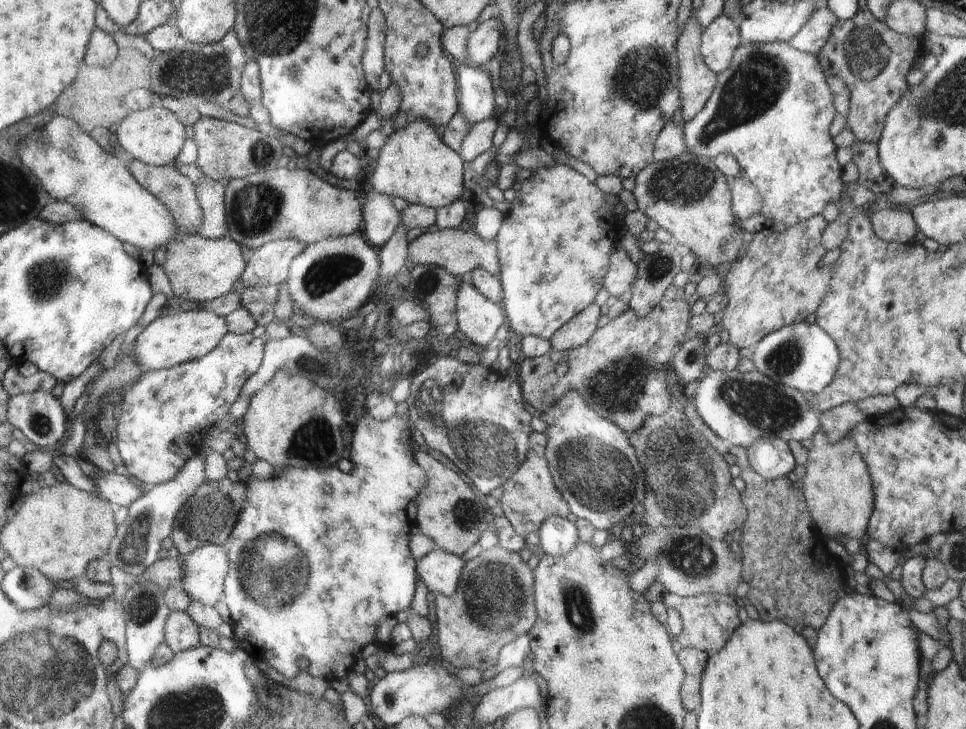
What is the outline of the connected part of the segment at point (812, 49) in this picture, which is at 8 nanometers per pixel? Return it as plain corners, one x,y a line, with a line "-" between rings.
826,6
815,10
808,21
787,43
798,50
812,53
815,57
826,44
838,18

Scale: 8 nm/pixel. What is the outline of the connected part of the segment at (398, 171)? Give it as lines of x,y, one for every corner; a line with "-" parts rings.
413,120
410,124
398,127
396,130
387,131
388,137
380,149
375,170
372,174
373,190
391,197
399,196
408,203
438,207
448,206
456,199
462,198
464,192
463,158
454,152
441,139
440,128
423,120

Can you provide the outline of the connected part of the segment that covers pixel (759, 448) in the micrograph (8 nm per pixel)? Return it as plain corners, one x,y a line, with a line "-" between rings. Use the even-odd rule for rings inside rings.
776,437
756,439
747,450
750,466
767,479
786,477
797,465
788,443

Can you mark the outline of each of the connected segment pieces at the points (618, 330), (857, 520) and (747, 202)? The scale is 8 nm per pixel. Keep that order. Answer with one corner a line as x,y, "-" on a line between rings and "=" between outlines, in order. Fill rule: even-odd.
662,299
646,316
640,318
632,309
610,319
608,324
597,328
594,334
582,345
567,351
550,349
544,356
528,358
519,364
519,382
521,393
526,403
530,403
538,412
544,412
568,391
576,391
600,416
611,420
625,433
638,430
650,415
663,415
670,408
672,396
666,390
666,370
670,368
670,360
680,343
691,334
691,300
=
819,427
812,439
806,474
802,478
808,512
826,539
839,540
841,536
848,536
859,540
867,532
874,508
874,494
865,460
860,456
856,441
848,435
833,443
=
743,174
729,179
731,203
734,214
740,220
746,220
761,212
763,200
756,185

